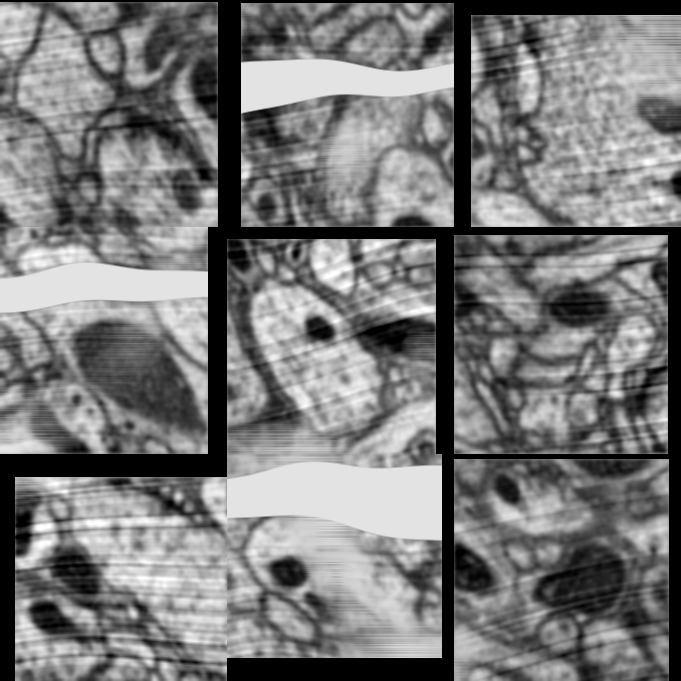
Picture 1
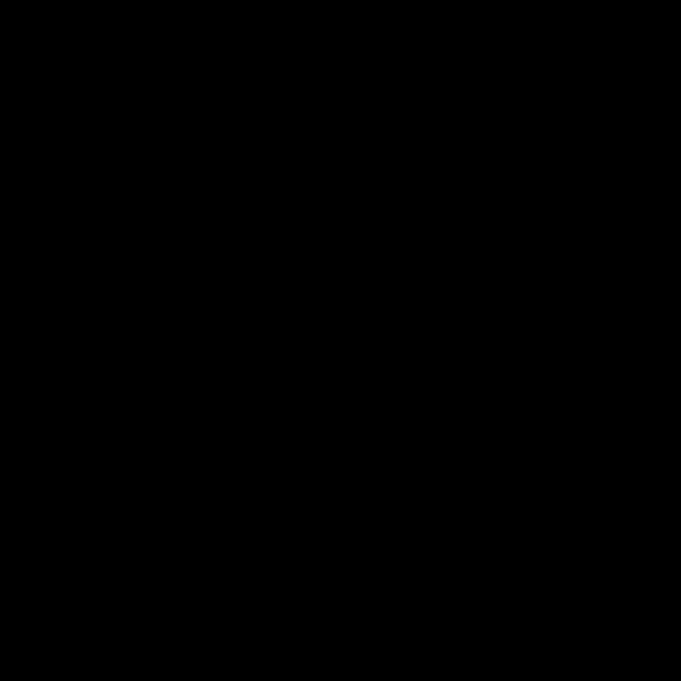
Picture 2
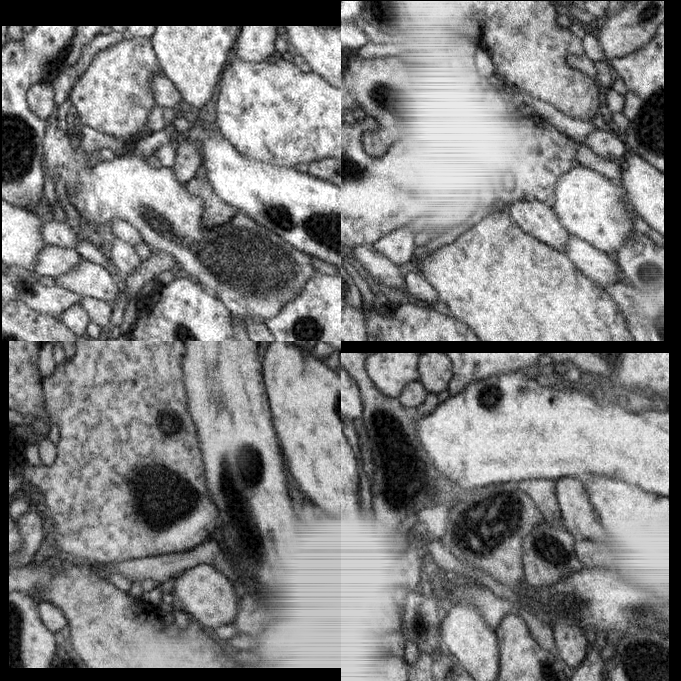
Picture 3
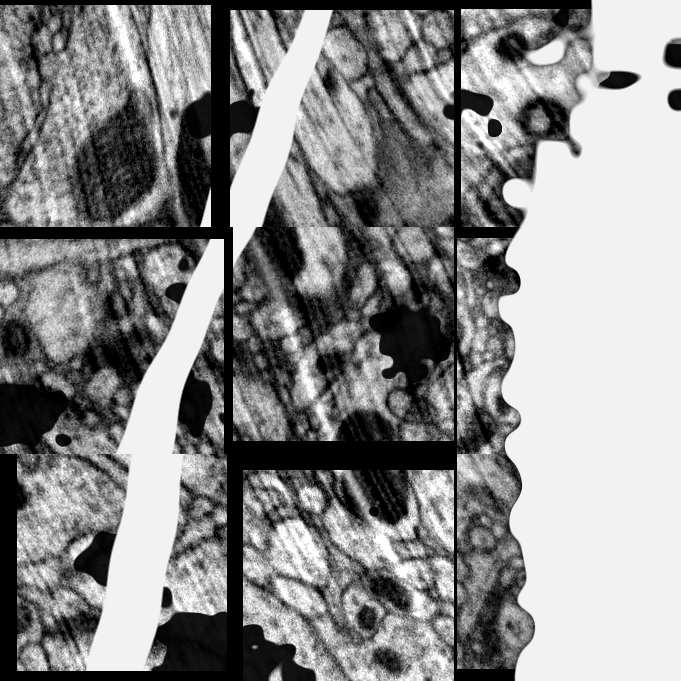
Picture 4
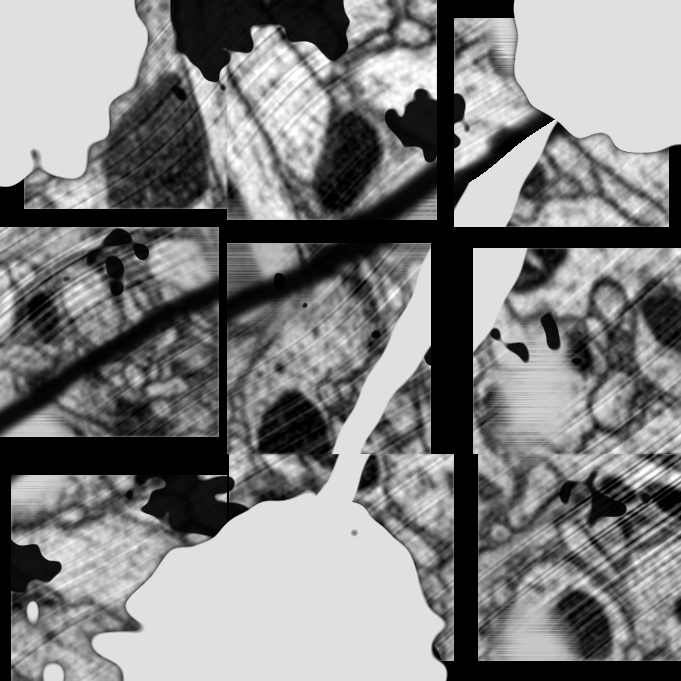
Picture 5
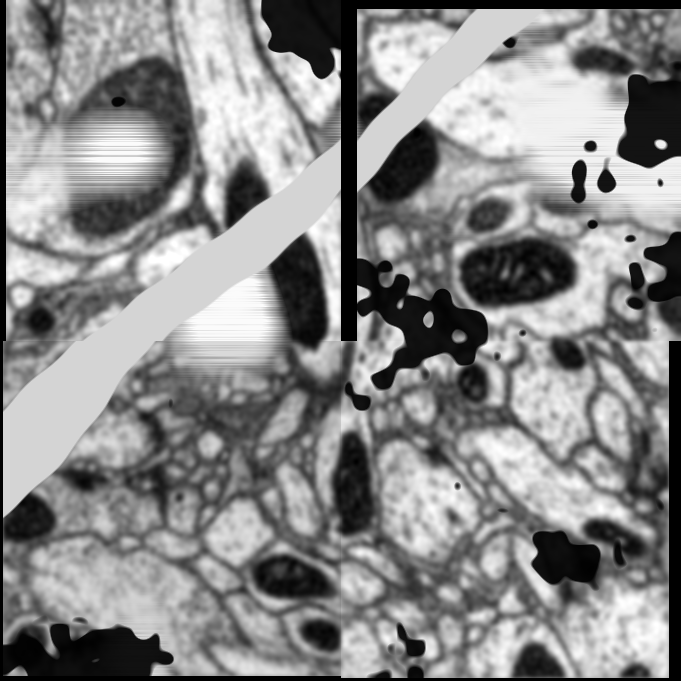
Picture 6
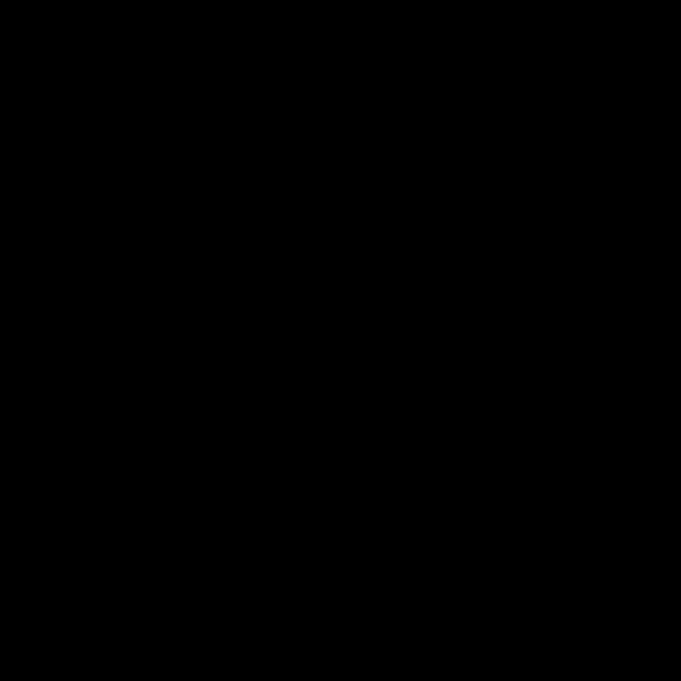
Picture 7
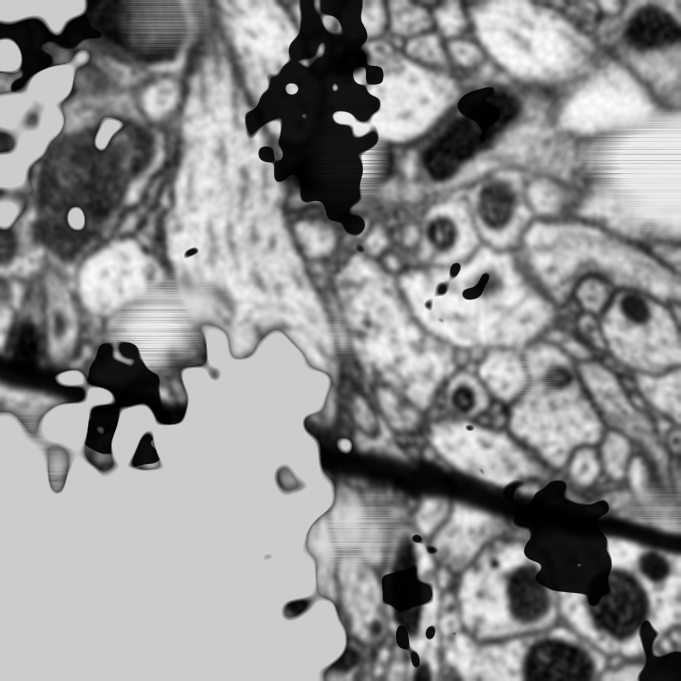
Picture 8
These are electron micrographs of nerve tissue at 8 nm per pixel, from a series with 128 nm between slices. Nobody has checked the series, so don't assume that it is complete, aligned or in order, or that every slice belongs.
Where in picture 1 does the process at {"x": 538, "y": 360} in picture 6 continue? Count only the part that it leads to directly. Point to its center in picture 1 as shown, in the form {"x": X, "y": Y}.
{"x": 59, "y": 89}

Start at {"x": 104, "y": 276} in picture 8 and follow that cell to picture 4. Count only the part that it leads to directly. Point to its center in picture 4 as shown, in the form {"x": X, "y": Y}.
{"x": 170, "y": 269}

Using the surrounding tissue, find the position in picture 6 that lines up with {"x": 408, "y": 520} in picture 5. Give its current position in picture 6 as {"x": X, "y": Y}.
{"x": 409, "y": 563}

